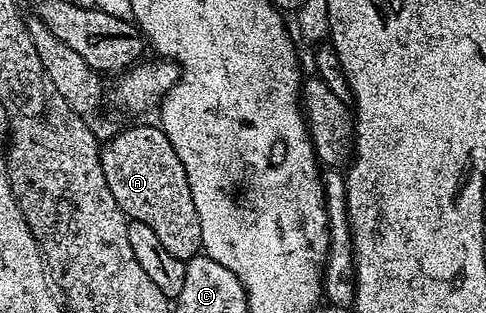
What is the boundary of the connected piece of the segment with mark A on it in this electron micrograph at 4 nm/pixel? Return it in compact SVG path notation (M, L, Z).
M156 124L137 125L134 129L122 128L101 145L101 166L107 187L111 187L111 195L115 195L115 203L119 203L126 218L147 223L147 227L155 231L155 236L163 242L167 251L171 251L171 255L175 255L175 259L190 261L202 252L199 211L195 211L195 199L191 199L191 183L187 181L183 163L179 163L179 155L175 155L175 147L171 147L171 139L167 139L161 128Z

